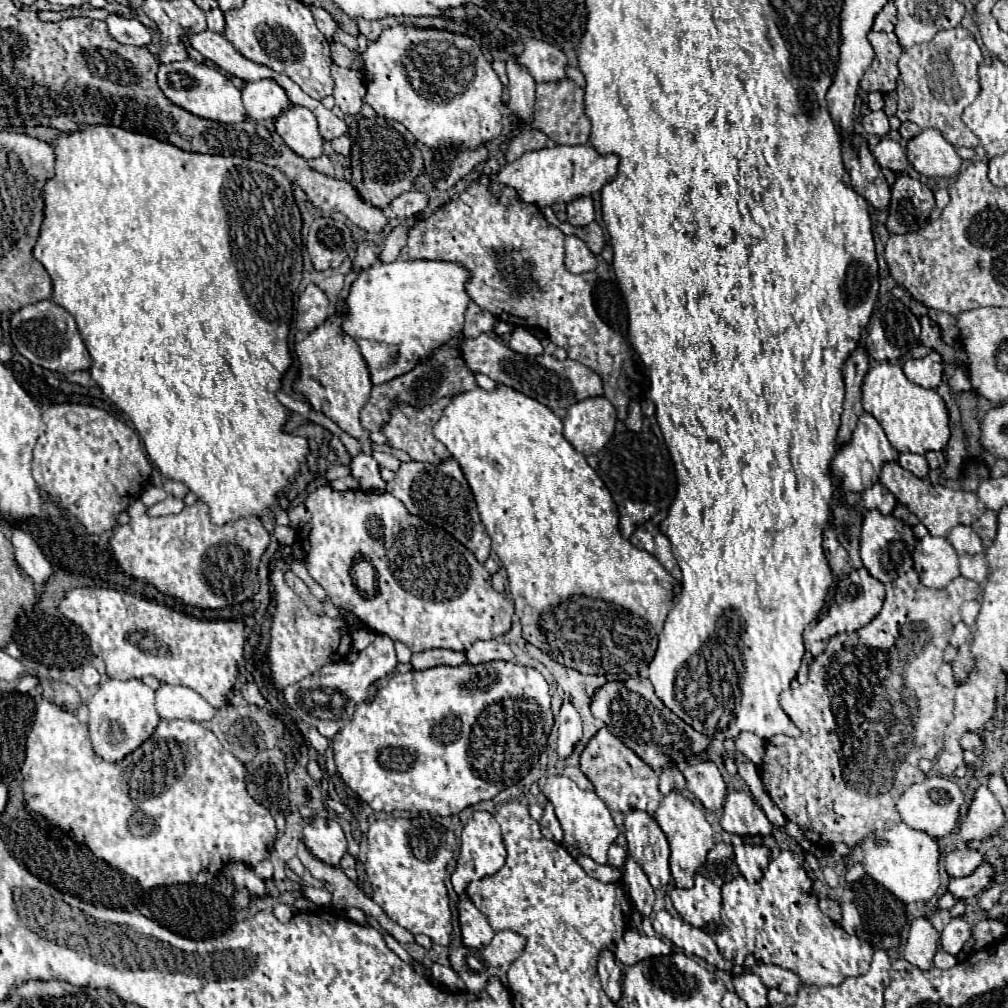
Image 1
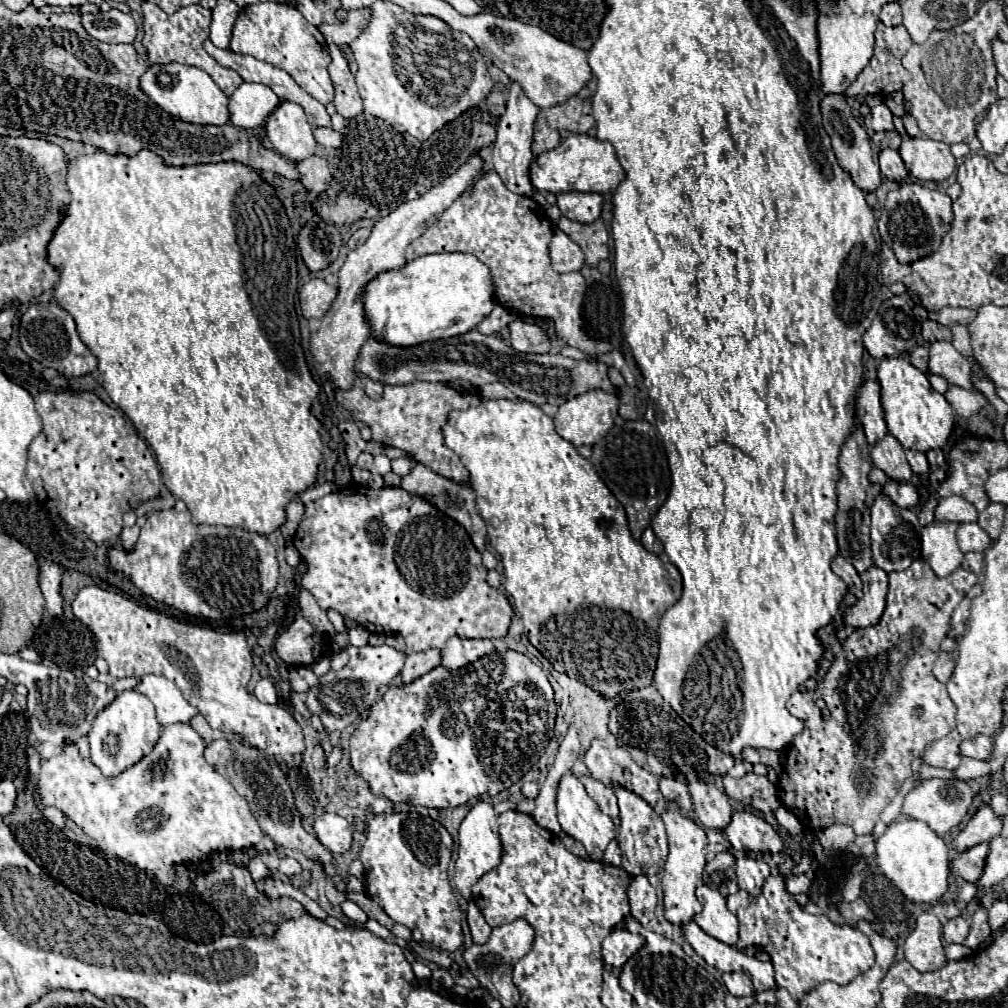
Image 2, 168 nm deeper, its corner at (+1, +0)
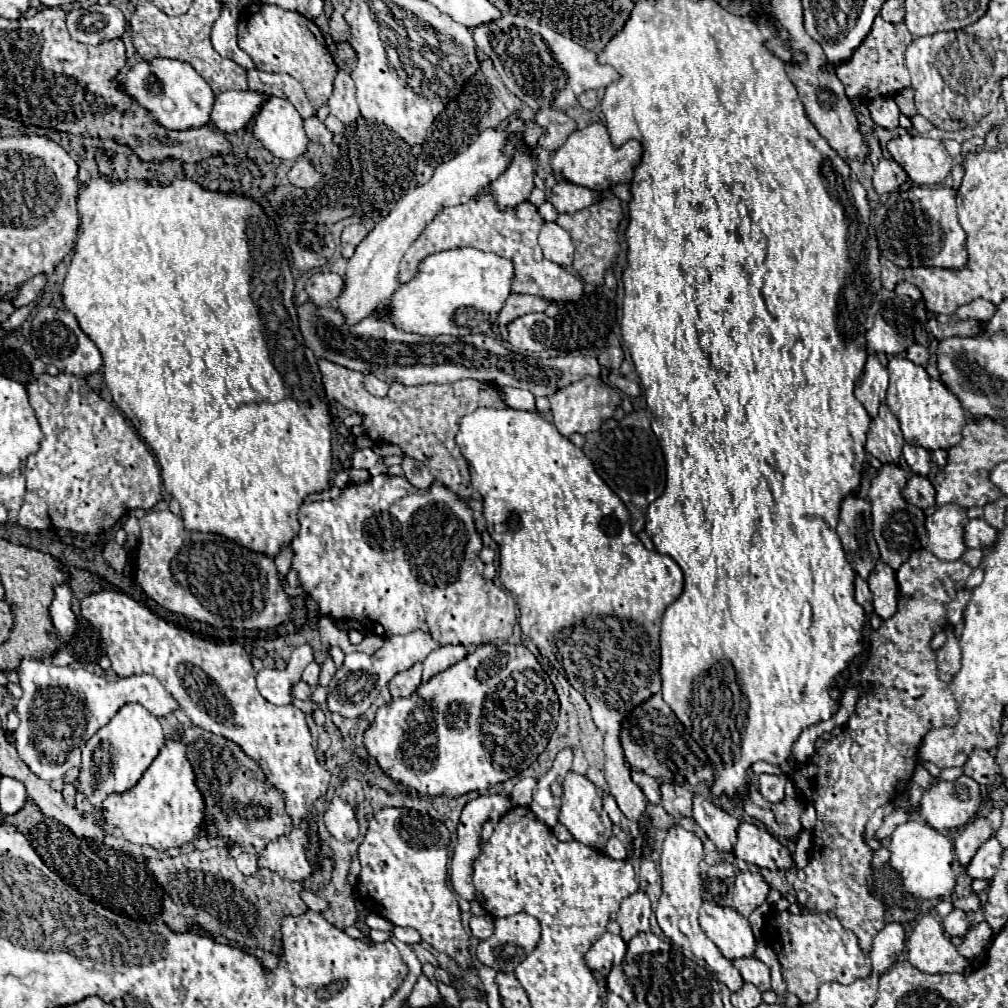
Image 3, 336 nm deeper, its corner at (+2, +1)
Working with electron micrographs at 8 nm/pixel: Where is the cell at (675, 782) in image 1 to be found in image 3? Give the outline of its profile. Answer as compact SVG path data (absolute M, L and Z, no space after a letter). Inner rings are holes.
M664 782L660 790L662 790L660 806L670 816L688 816L688 818L692 816L692 792L686 786Z

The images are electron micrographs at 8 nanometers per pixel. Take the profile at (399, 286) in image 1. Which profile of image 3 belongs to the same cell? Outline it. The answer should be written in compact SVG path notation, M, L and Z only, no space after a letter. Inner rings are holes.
M454 248L432 254L420 264L420 272L394 292L390 300L392 324L422 336L488 334L510 296L512 276L514 266L510 260L476 248Z

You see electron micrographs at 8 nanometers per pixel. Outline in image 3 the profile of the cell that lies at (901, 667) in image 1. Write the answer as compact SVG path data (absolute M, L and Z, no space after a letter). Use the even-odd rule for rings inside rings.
M916 550L900 566L900 570L896 572L900 586L898 612L892 618L884 620L876 632L872 632L870 658L866 660L864 668L860 668L858 674L850 678L850 682L870 682L872 690L860 696L856 712L850 716L842 738L832 738L828 742L818 740L816 754L806 764L802 764L792 776L802 798L808 804L814 804L818 822L814 826L808 864L804 868L790 868L786 872L786 878L796 890L796 898L802 908L812 912L832 912L840 920L840 924L844 924L844 928L856 934L856 938L860 940L860 948L864 948L864 952L870 952L874 936L884 928L886 912L886 906L868 890L866 878L872 872L874 852L864 842L864 828L878 806L892 802L906 792L914 768L918 764L918 748L926 732L932 728L954 726L958 722L956 700L948 684L938 678L936 656L934 650L930 650L930 640L934 634L946 628L946 606L956 596L956 592L966 586L970 574L972 568L966 562L944 562L928 550Z

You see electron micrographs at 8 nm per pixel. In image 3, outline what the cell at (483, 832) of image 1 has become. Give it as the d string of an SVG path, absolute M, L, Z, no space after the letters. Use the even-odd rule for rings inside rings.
M486 794L486 796L478 796L476 800L470 800L466 806L464 806L464 810L462 810L462 816L460 816L460 824L458 824L458 832L456 832L456 836L458 836L458 842L456 842L456 848L454 848L454 856L452 856L452 870L450 870L450 882L452 882L452 886L454 886L454 890L456 890L456 894L458 896L462 896L464 900L474 900L474 884L472 884L472 864L474 864L474 860L476 860L476 856L480 854L480 846L482 846L482 842L480 842L480 838L478 838L478 834L480 834L480 828L482 828L482 824L490 818L490 814L494 812L498 808L498 818L502 816L502 814L506 814L510 808L512 808L512 804L510 804L510 798L506 796L506 794Z

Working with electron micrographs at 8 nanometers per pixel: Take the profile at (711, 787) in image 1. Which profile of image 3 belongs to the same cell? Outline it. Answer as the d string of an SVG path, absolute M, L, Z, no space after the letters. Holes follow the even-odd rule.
M694 796L694 820L720 852L732 852L740 820L726 814L722 808L714 806L702 796Z

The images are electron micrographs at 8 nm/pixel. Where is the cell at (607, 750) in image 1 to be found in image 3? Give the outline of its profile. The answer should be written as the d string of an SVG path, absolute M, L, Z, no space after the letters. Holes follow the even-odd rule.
M632 770L632 780L642 788L644 796L648 798L650 804L658 804L660 802L660 786L658 786L658 780L654 780L652 776L648 776L644 772L638 772L638 770Z

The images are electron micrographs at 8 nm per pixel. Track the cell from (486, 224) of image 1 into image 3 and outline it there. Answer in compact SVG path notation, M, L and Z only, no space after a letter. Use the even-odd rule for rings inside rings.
M478 194L476 198L468 200L466 204L444 208L436 218L424 228L424 232L418 236L418 240L408 248L408 252L400 260L398 268L398 282L404 284L416 276L420 262L436 252L444 252L450 248L462 248L472 246L482 252L494 252L498 256L510 258L514 262L514 282L512 292L516 294L532 294L542 296L548 300L578 300L582 296L582 282L574 274L566 272L562 266L546 260L542 256L542 250L538 246L538 234L544 220L538 214L536 206L532 202L522 202L512 212L502 212L496 208L496 202L492 200L492 194Z

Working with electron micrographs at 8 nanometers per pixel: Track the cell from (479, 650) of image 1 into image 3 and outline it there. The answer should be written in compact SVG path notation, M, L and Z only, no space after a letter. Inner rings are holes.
M462 644L458 646L440 646L438 650L430 652L424 660L424 670L422 670L422 682L428 682L432 676L448 670L456 662L460 662L466 656L466 648Z

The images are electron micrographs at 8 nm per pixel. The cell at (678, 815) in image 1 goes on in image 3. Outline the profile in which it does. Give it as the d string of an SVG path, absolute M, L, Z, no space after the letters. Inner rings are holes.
M672 826L668 830L668 836L662 844L662 854L660 854L660 868L662 868L662 894L658 898L658 906L654 910L658 926L662 928L664 936L672 940L672 944L690 950L696 958L702 958L718 976L720 982L724 982L730 992L736 992L742 988L744 978L740 972L734 968L730 960L722 956L718 946L704 934L704 930L698 924L698 910L702 905L702 878L698 864L702 860L702 842L694 832L688 832L680 826Z

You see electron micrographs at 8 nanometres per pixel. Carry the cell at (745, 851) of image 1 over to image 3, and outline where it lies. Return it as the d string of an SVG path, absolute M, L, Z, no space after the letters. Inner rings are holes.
M738 872L736 884L734 884L734 896L732 896L732 908L748 918L768 896L770 886L758 872Z

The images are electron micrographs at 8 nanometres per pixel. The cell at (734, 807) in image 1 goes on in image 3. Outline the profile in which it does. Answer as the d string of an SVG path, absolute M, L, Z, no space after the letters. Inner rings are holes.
M742 822L738 828L734 856L746 864L768 870L788 870L794 864L786 846L782 846L770 832L748 822Z

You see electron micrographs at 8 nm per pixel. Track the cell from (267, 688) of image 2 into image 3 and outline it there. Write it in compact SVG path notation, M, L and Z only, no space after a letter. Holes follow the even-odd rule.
M304 644L304 646L298 646L296 656L292 656L292 660L288 662L288 666L284 670L262 668L256 678L260 694L276 706L290 704L292 702L292 688L294 688L294 684L300 682L302 670L312 660L314 660L314 650L308 644Z

